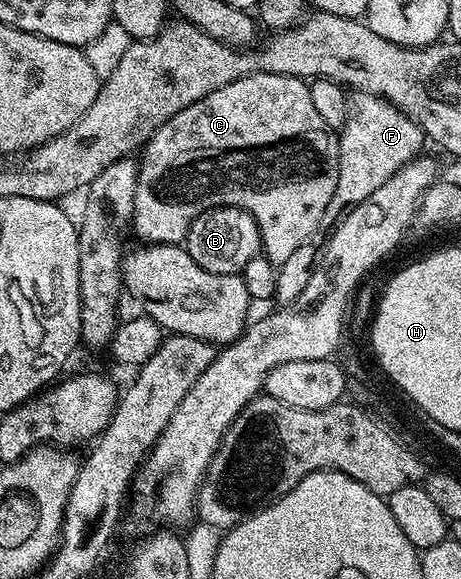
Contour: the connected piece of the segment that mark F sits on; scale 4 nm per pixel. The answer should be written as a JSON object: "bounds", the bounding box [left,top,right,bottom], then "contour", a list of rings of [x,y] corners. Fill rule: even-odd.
{"bounds":[322,93,424,231],"contour":[[[358,93],[350,102],[350,117],[337,134],[337,139],[340,175],[336,181],[336,195],[332,195],[328,211],[324,211],[322,229],[326,231],[337,229],[347,213],[368,199],[372,191],[380,191],[380,187],[400,171],[400,167],[419,156],[423,152],[424,134],[413,118],[404,110],[397,109],[391,101],[371,93]]]}

